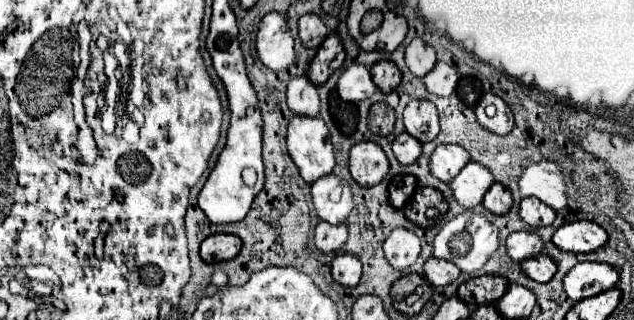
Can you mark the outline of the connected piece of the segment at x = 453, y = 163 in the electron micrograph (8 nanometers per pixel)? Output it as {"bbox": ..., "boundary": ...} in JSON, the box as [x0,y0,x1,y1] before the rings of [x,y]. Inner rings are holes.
{"bbox":[430,144,468,182],"boundary":[[[442,144],[430,158],[430,174],[442,182],[450,182],[468,162],[468,152],[464,152],[464,148],[456,144]]]}

